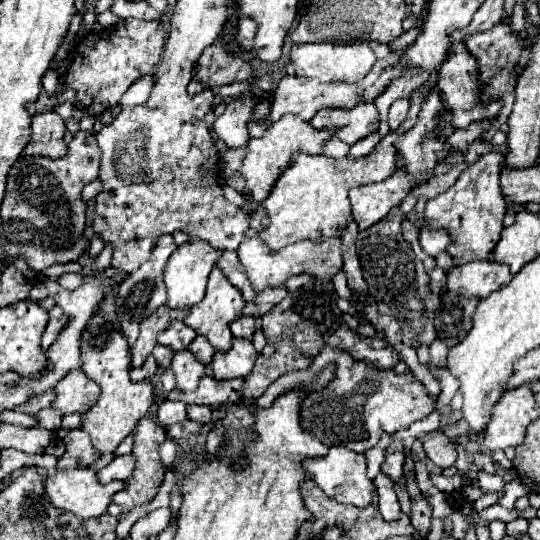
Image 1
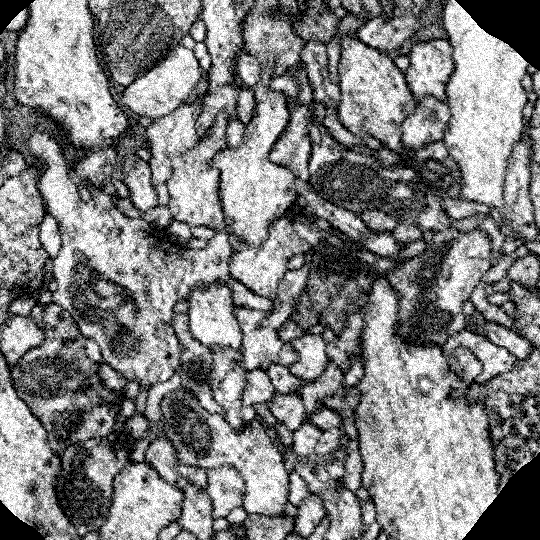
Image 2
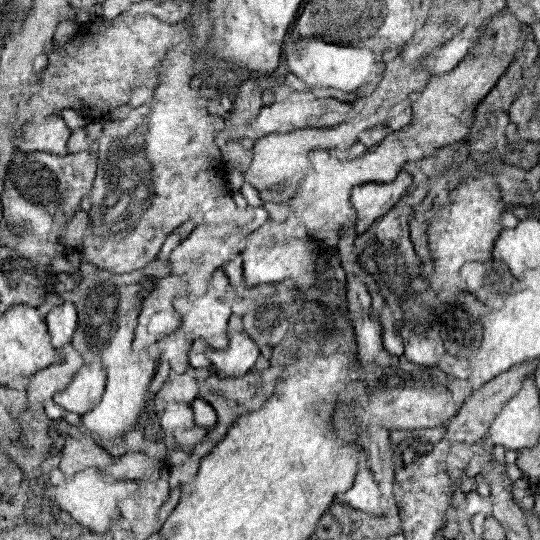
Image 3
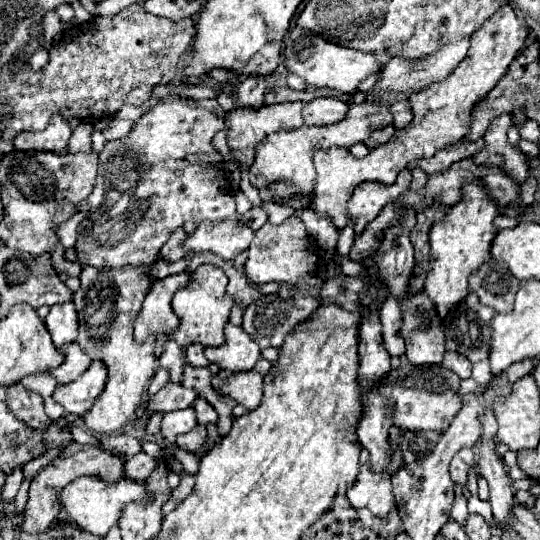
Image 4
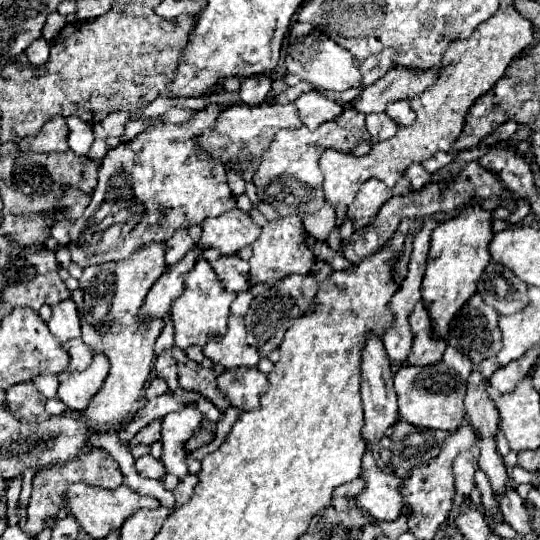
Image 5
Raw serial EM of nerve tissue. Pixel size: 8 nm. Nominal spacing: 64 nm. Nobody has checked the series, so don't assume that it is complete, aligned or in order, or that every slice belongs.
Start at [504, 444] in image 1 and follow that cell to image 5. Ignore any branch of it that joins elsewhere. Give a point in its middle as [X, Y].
[521, 417]

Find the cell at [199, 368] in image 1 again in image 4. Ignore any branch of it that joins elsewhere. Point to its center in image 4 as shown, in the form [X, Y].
[173, 397]

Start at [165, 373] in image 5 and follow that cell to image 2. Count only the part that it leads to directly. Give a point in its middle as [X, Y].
[260, 389]

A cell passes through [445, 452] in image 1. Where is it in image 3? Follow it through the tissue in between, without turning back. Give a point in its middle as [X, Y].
[462, 454]

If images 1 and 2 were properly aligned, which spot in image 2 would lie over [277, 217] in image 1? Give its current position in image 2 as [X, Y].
[237, 228]

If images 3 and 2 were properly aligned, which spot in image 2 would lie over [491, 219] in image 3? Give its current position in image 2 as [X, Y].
[388, 76]

